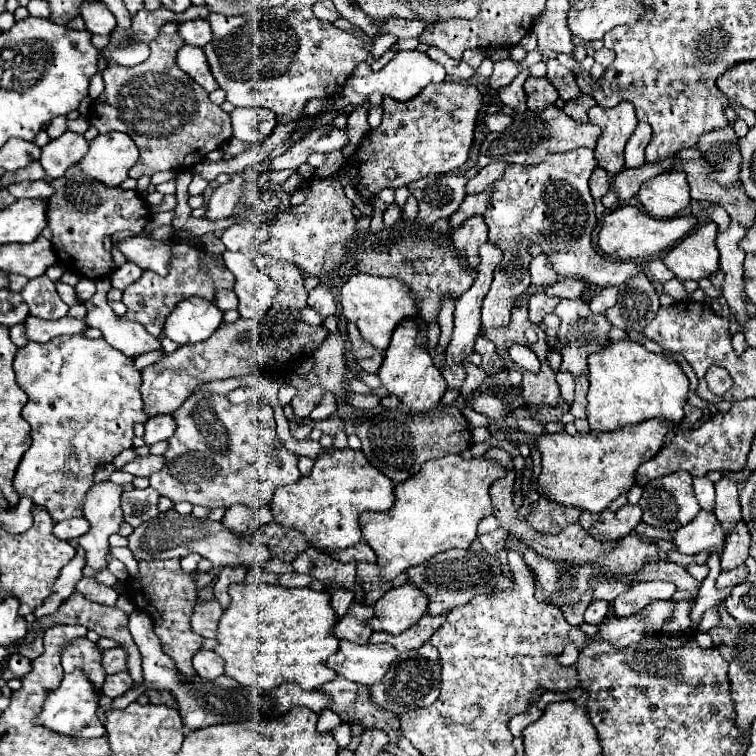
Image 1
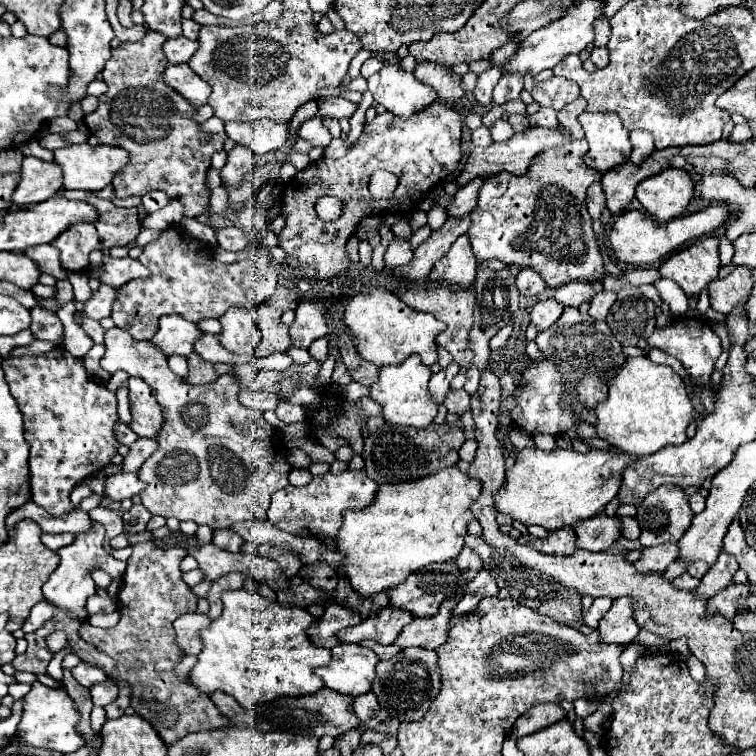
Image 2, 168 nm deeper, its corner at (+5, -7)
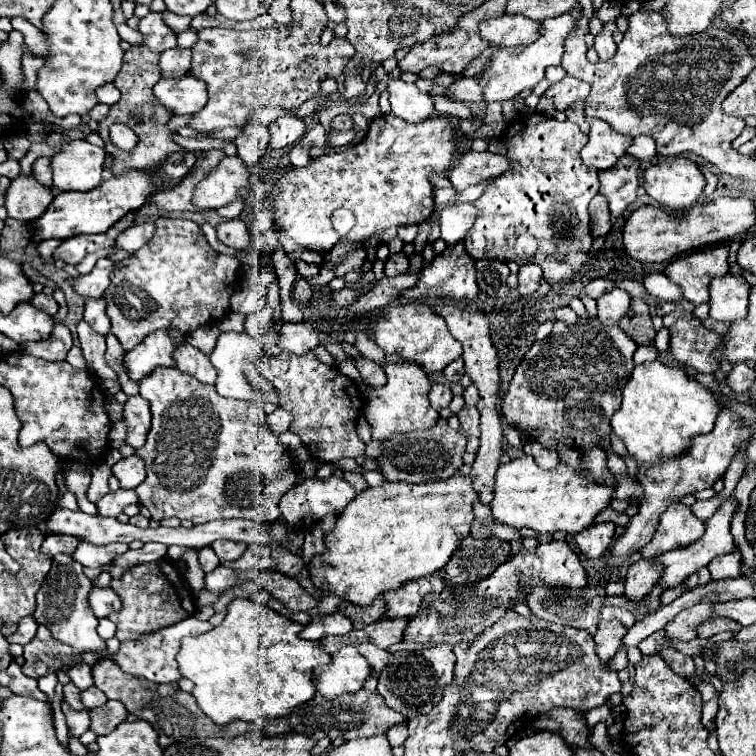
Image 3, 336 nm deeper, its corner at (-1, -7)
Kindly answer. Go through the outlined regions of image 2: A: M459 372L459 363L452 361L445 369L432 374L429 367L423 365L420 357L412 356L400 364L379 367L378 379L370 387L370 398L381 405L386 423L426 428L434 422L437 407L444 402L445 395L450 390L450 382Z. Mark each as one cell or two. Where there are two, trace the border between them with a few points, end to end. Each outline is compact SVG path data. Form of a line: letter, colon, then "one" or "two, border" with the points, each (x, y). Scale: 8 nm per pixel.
A: two, border (432, 374), (428, 382), (428, 391), (438, 404)

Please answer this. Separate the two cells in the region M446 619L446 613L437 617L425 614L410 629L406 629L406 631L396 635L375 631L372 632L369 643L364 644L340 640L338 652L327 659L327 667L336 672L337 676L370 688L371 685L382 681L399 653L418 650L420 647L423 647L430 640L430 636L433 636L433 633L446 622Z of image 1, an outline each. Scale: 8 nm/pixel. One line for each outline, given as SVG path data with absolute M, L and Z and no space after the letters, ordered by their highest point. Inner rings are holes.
M443 613L437 617L425 614L410 629L399 634L389 634L383 631L372 632L369 644L389 644L396 652L408 652L423 647L430 636L446 622L447 614Z
M340 640L337 653L327 659L327 667L350 682L370 688L382 681L399 652L389 644L359 644Z

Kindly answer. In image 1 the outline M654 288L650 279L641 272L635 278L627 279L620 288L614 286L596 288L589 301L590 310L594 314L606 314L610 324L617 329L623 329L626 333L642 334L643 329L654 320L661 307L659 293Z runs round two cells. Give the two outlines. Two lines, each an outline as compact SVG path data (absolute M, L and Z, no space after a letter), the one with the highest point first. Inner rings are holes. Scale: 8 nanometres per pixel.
M644 272L627 279L620 288L618 288L618 300L614 306L605 311L606 317L610 324L617 329L623 329L626 333L643 333L647 324L654 320L657 312L660 310L659 293L655 291L650 279Z
M614 286L596 288L593 293L589 306L594 314L605 314L605 311L611 309L618 300L618 288Z

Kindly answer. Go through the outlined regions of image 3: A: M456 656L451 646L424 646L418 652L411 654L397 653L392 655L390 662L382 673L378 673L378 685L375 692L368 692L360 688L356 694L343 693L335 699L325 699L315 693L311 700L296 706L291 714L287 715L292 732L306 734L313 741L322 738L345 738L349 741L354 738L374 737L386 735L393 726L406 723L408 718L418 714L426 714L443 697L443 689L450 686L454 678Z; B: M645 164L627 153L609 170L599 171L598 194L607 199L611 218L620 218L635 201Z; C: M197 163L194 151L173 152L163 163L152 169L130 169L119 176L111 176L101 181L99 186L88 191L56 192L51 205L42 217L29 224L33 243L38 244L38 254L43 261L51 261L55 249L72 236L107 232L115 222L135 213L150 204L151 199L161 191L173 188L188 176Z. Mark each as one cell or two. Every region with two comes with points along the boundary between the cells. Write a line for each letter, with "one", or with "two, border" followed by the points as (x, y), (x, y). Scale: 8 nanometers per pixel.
A: two, border (376, 690), (393, 709), (404, 713), (408, 717)
B: one
C: two, border (63, 239), (48, 237), (37, 243)

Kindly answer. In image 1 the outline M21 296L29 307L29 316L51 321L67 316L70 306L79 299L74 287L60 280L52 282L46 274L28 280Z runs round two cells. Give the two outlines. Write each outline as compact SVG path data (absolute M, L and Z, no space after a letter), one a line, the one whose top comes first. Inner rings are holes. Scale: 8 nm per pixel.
M46 274L28 280L28 284L22 287L21 296L29 307L29 316L42 320L60 320L70 309L69 304L62 302L58 296L55 282Z
M55 281L56 292L58 296L62 299L62 302L71 305L78 303L79 295L74 290L74 287L71 287L69 284L62 283L62 281Z

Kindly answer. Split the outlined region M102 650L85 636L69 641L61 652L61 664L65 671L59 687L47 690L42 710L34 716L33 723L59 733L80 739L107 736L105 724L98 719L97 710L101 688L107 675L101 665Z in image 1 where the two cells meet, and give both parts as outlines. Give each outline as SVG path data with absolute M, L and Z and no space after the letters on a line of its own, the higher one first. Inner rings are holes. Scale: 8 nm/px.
M85 636L69 641L61 652L65 674L80 669L93 683L93 689L102 694L101 688L107 675L101 665L102 650Z
M80 669L64 674L59 687L47 690L42 710L34 716L33 723L59 733L80 739L93 739L107 736L105 724L98 719L97 710L101 694L95 692L93 683Z

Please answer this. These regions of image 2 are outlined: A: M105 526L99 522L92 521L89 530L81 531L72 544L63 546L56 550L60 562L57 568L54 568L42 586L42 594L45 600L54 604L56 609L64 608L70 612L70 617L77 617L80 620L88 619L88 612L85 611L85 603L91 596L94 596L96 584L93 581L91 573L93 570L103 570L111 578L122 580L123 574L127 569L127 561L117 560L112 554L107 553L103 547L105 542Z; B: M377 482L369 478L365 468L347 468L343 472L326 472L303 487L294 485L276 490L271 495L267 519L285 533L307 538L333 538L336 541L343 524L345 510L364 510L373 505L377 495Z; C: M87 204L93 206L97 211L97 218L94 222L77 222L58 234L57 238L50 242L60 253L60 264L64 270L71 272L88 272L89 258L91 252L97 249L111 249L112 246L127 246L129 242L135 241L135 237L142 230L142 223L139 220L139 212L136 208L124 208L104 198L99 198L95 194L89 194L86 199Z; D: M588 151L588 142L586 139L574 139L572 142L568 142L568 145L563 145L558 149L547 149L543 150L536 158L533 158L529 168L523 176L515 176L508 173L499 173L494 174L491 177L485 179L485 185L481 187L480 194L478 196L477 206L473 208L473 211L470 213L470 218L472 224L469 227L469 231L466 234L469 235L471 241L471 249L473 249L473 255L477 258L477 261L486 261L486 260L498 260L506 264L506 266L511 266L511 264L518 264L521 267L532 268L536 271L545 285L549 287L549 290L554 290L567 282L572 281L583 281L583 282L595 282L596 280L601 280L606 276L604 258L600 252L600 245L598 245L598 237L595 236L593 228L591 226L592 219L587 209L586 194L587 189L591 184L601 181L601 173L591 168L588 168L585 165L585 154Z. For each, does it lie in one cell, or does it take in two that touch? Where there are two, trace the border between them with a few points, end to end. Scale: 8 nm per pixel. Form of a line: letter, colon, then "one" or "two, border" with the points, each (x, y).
A: one
B: one
C: one
D: one

